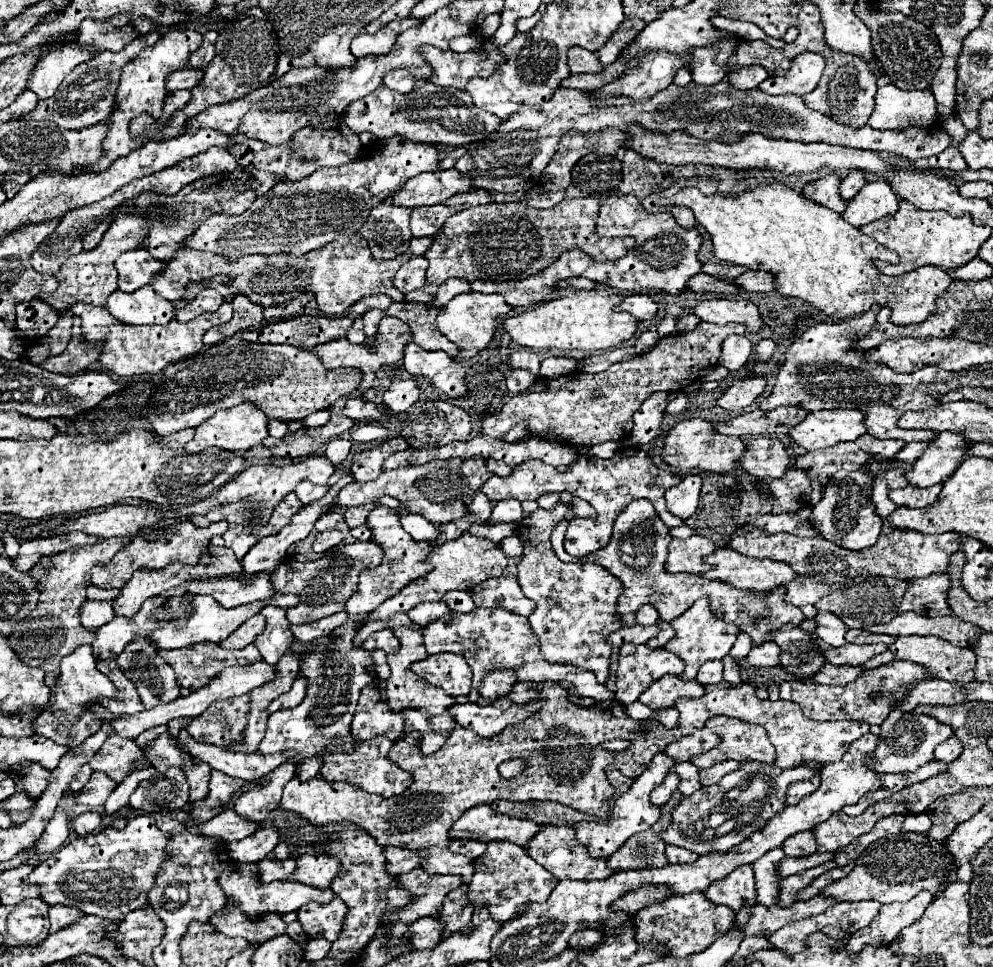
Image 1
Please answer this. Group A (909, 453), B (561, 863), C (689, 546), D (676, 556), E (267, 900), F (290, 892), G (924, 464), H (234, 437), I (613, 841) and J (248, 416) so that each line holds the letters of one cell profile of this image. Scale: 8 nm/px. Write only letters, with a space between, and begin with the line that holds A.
A
B
C D
E F
G
H J
I

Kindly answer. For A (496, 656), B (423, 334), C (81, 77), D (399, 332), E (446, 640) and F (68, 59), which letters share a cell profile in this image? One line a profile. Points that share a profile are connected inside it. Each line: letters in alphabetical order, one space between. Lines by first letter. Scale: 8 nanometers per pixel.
A E
B
C
D
F

